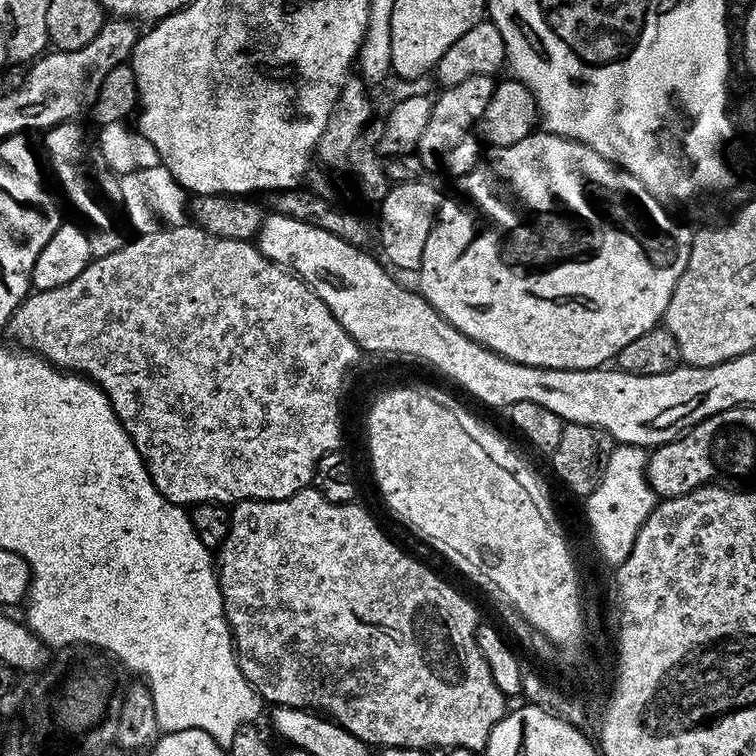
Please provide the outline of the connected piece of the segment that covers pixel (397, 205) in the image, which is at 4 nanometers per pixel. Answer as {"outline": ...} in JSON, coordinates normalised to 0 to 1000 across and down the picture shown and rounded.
{"outline":[[[565,237],[532,238],[520,242],[515,247],[508,265],[501,266],[503,275],[503,328],[508,332],[507,343],[512,345],[520,356],[546,353],[548,341],[554,341],[558,336],[558,325],[563,325],[563,315],[571,303],[571,295],[577,292],[578,283],[582,282],[585,258],[571,243],[565,243]]]}

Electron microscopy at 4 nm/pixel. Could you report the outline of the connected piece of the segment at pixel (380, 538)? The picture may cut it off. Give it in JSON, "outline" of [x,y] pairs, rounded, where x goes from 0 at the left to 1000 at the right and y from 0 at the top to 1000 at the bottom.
{"outline":[[[411,643],[389,652],[384,659],[373,659],[372,661],[321,661],[306,668],[302,710],[299,712],[299,717],[294,717],[294,722],[284,731],[283,745],[286,749],[286,769],[291,771],[296,816],[302,820],[302,832],[307,836],[307,854],[312,864],[315,881],[320,886],[325,902],[337,913],[345,927],[354,930],[356,926],[356,933],[372,937],[405,937],[417,939],[419,943],[443,952],[446,958],[452,959],[463,971],[468,971],[468,976],[474,976],[480,984],[501,987],[503,989],[560,989],[562,992],[570,992],[570,989],[583,989],[583,992],[615,989],[616,992],[627,992],[634,996],[646,984],[646,978],[656,956],[669,946],[669,922],[664,918],[664,913],[659,913],[659,907],[653,907],[653,897],[648,892],[648,881],[643,881],[643,870],[638,870],[638,860],[632,860],[632,849],[630,848],[630,832],[632,829],[630,804],[606,779],[597,778],[585,763],[575,762],[563,747],[554,746],[545,735],[538,735],[497,694],[496,685],[484,673],[475,672],[474,668],[475,665],[471,664],[463,667],[443,667],[442,664],[437,664],[431,659],[426,659],[426,653],[421,653],[417,646]]]}

